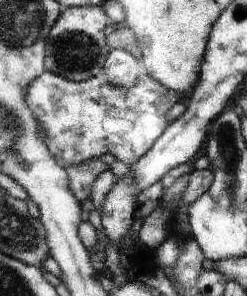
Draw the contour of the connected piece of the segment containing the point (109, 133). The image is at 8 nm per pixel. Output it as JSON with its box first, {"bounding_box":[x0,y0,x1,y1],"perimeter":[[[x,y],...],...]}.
{"bounding_box":[26,71,184,167],"perimeter":[[[51,71],[26,88],[27,108],[44,128],[46,147],[63,164],[78,166],[111,153],[133,167],[162,138],[167,131],[169,111],[184,97],[150,79],[146,73],[142,73],[138,85],[127,92],[111,87],[101,76],[73,82]]]}

